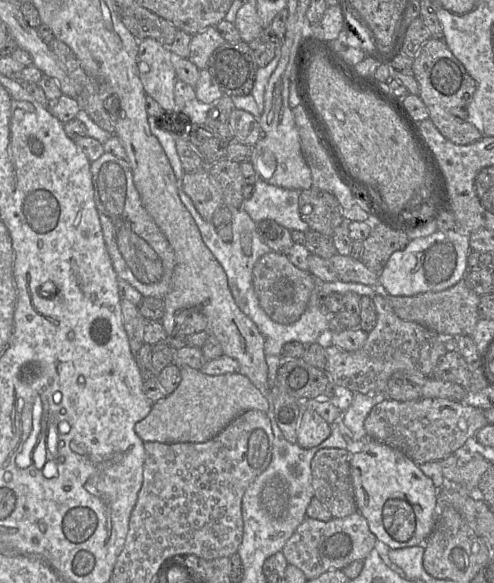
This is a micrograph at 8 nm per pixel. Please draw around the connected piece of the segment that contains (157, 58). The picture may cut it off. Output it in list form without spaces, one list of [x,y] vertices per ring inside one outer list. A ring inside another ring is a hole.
[[[153,38],[139,41],[138,75],[147,95],[168,113],[175,113],[174,85],[177,80],[173,52]]]

